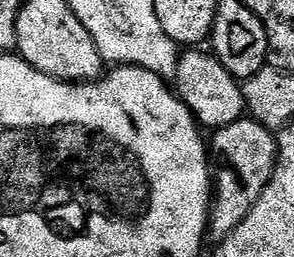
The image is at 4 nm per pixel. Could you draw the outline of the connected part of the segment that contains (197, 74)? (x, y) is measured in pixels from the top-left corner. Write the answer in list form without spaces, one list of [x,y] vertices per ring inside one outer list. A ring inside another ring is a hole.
[[[189,47],[178,56],[175,89],[198,122],[205,127],[210,125],[210,130],[216,131],[246,116],[245,90],[242,82],[229,74],[216,55],[203,50],[201,47]]]

